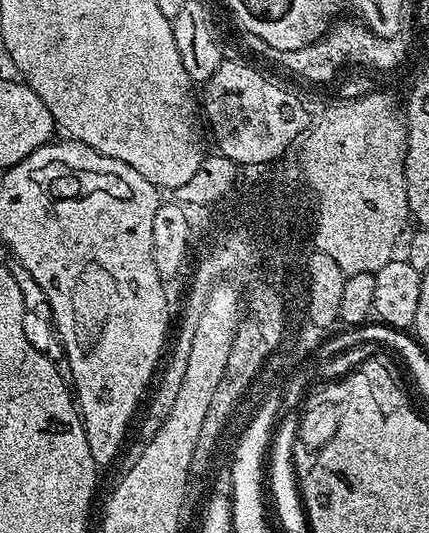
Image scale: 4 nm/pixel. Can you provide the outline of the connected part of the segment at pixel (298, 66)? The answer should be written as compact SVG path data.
M346 16L340 17L330 23L324 35L317 38L311 45L304 45L301 49L281 50L271 48L266 41L259 40L258 37L250 35L248 41L253 47L261 52L267 52L275 58L279 58L281 62L285 62L287 66L295 68L297 72L305 74L307 80L317 86L317 84L325 84L336 78L337 74L345 66L357 66L359 68L373 68L381 72L391 70L397 67L405 56L405 36L390 35L383 36L377 43L369 46L369 32L365 28L361 28L360 24Z

